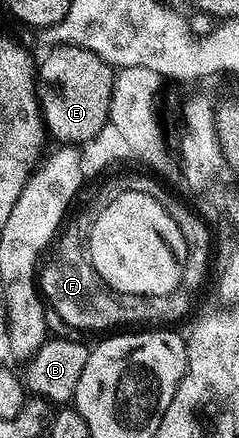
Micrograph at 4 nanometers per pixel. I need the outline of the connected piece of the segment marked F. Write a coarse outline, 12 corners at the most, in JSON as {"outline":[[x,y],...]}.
{"outline":[[65,227],[40,270],[49,309],[74,330],[178,324],[186,298],[119,294]]}

